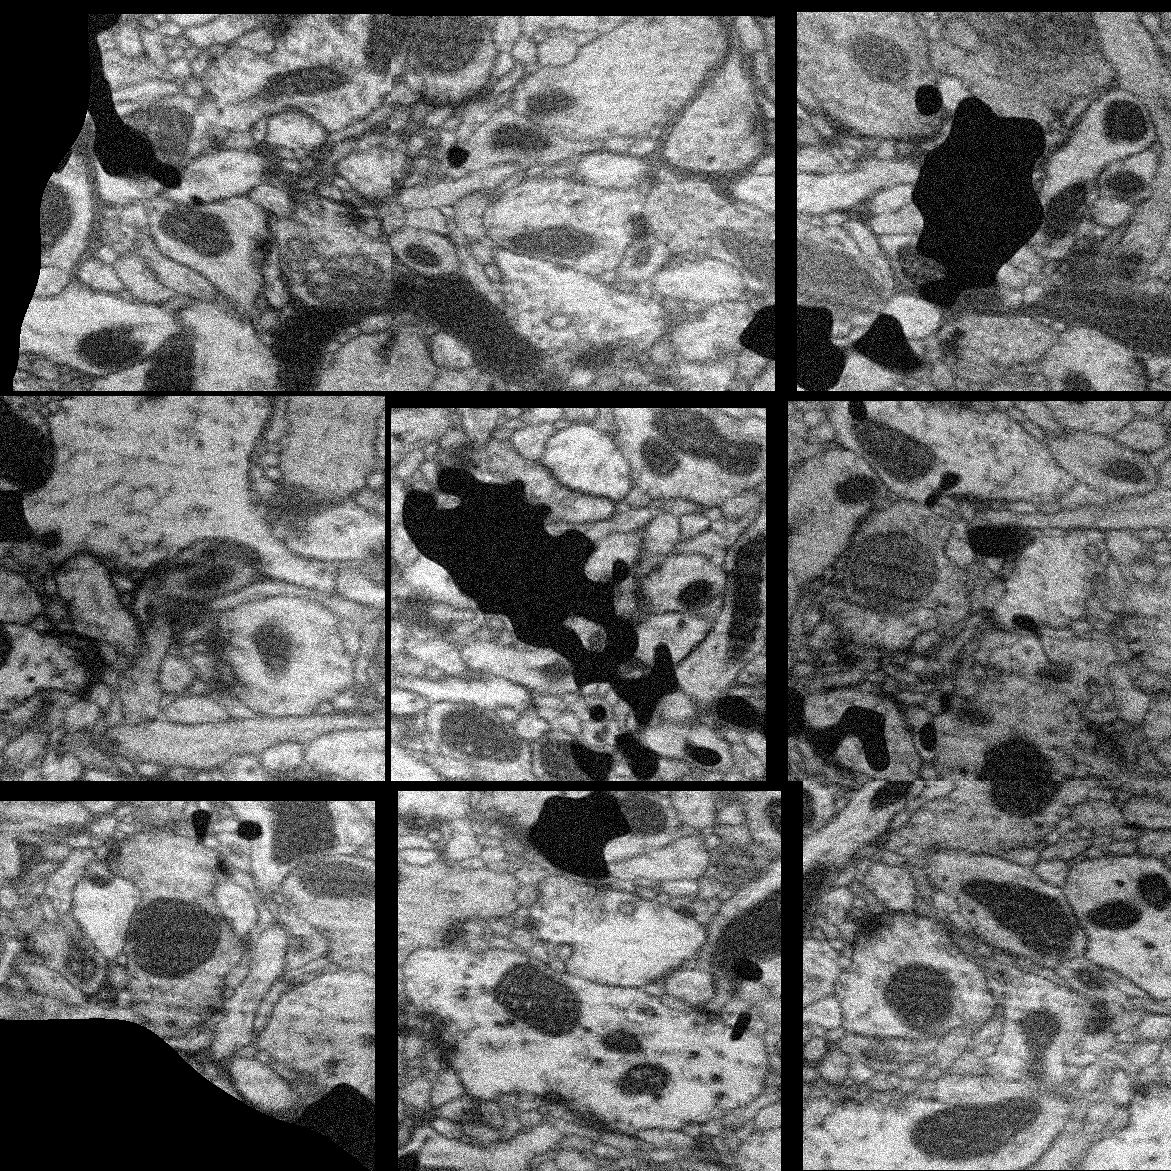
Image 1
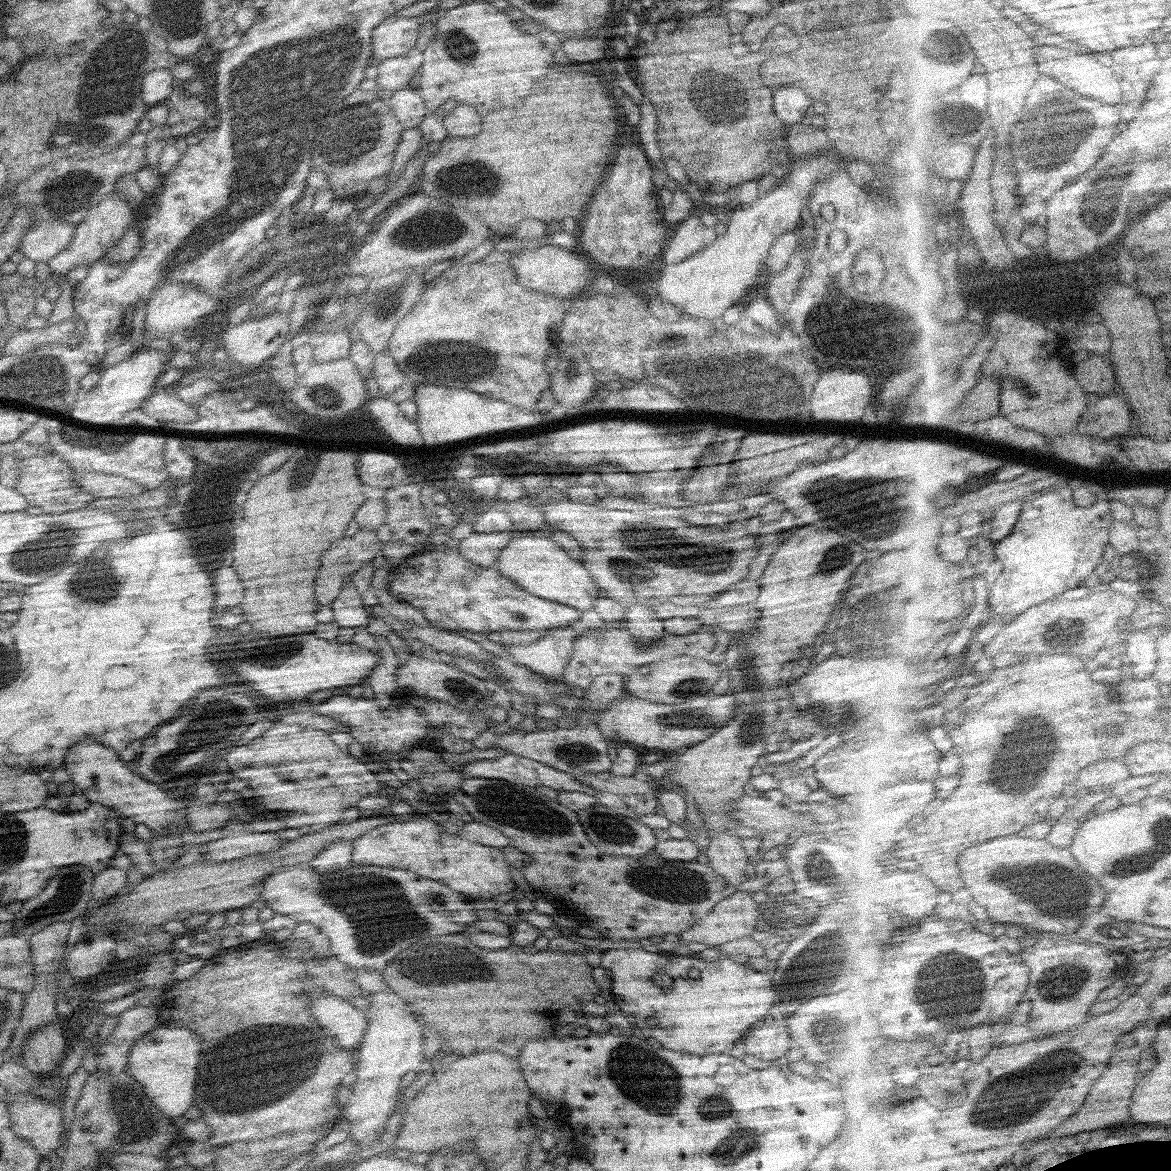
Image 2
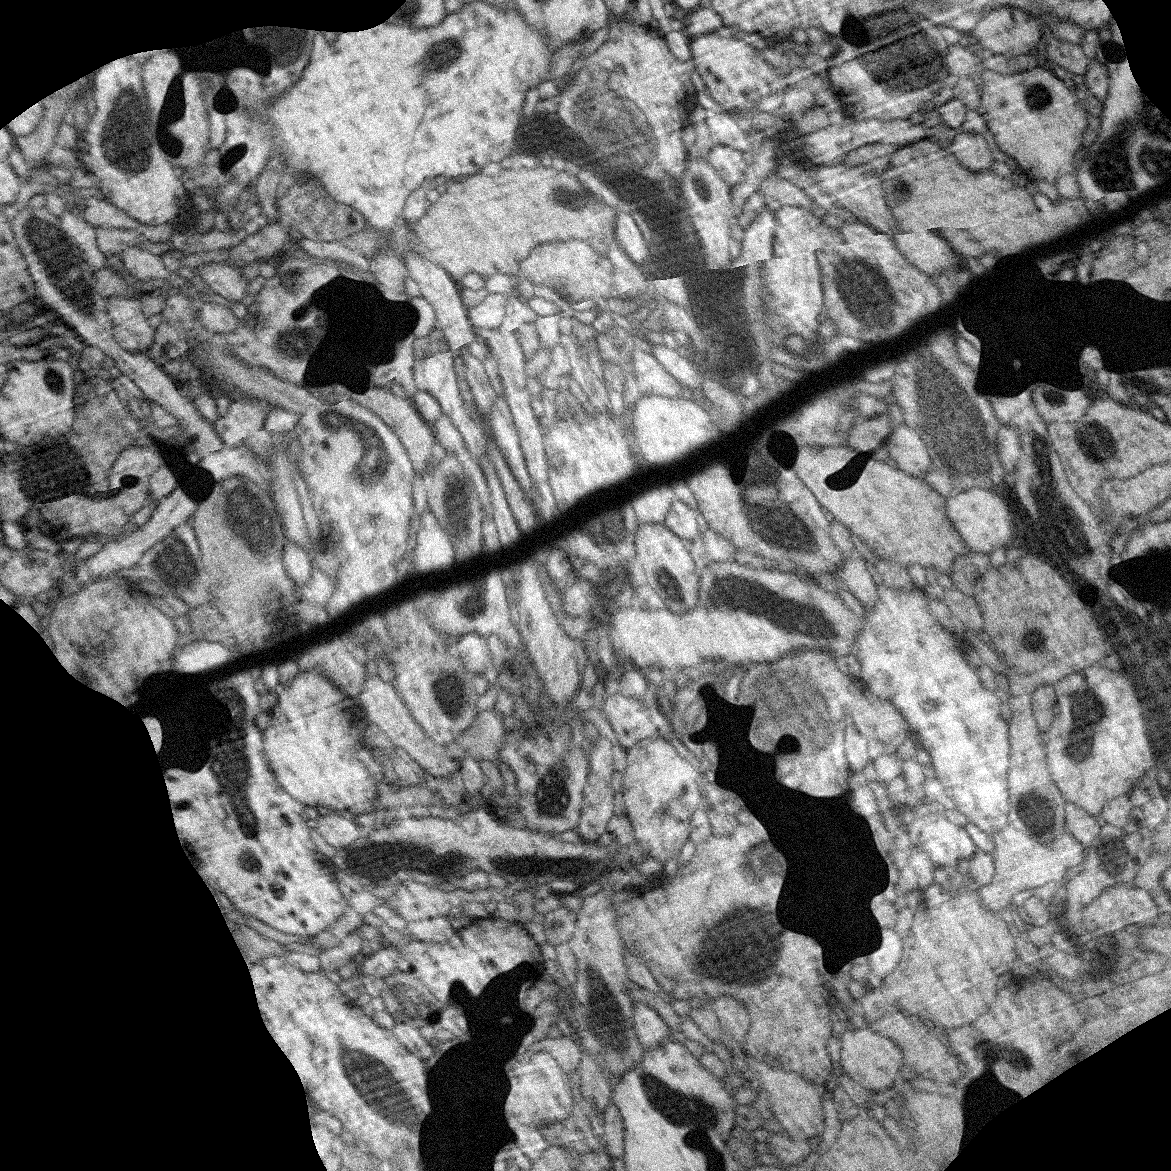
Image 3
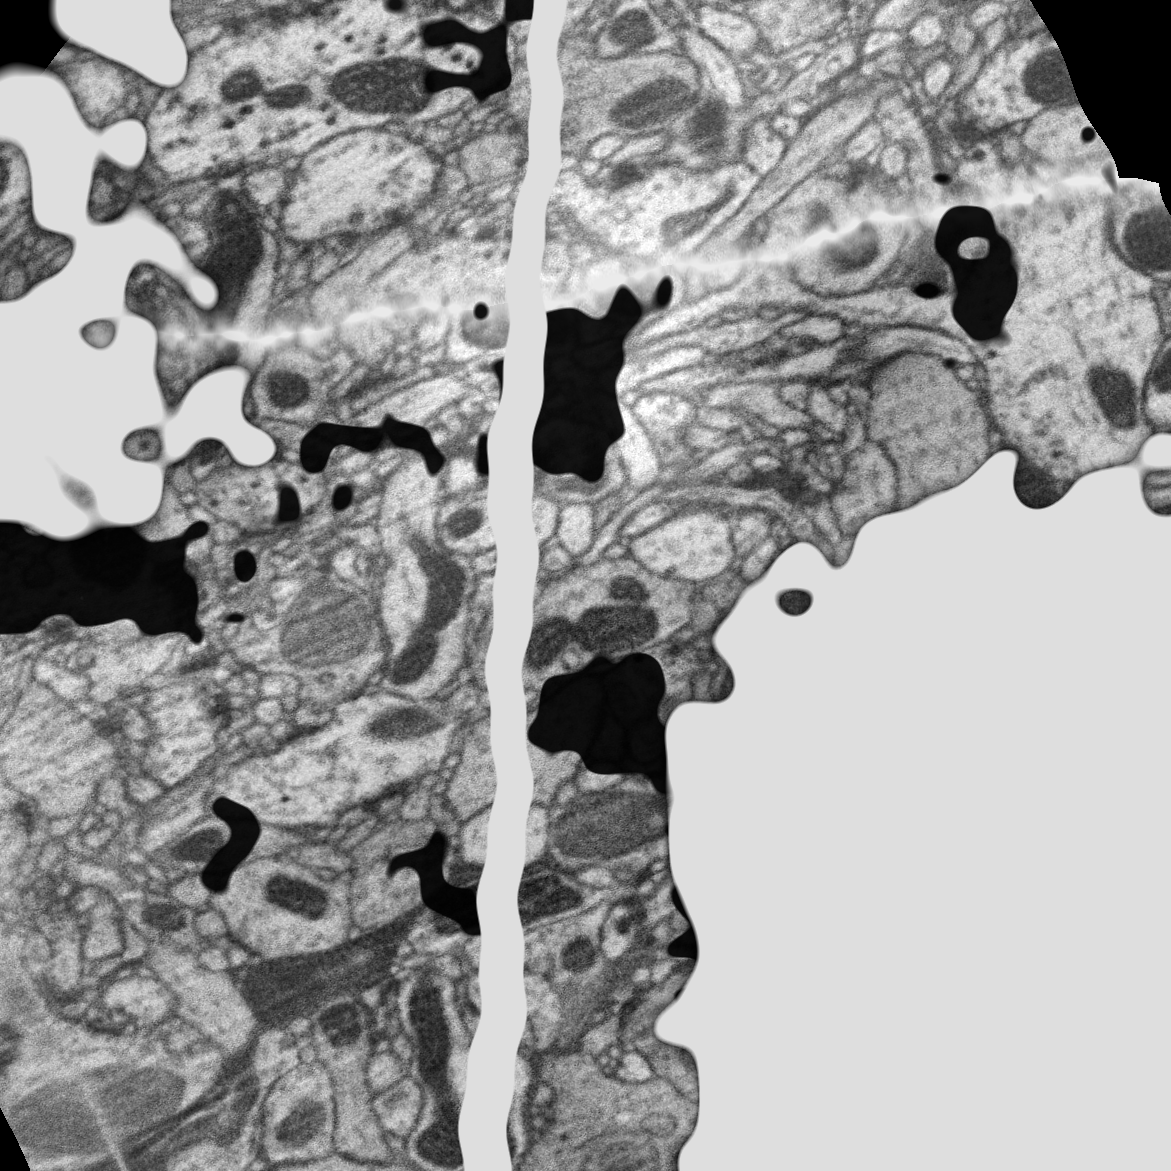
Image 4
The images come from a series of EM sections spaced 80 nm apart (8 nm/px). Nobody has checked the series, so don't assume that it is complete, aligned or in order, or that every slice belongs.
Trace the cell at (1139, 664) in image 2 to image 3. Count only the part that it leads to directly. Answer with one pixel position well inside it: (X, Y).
(884, 954)

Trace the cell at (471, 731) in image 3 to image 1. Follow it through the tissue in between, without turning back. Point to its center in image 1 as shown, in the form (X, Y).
(692, 799)

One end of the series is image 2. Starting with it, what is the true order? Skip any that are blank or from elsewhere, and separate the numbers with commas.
2, 1, 4, 3

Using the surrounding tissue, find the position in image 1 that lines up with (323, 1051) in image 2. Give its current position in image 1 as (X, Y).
(220, 940)

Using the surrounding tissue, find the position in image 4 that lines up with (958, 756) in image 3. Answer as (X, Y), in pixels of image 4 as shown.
(276, 775)

